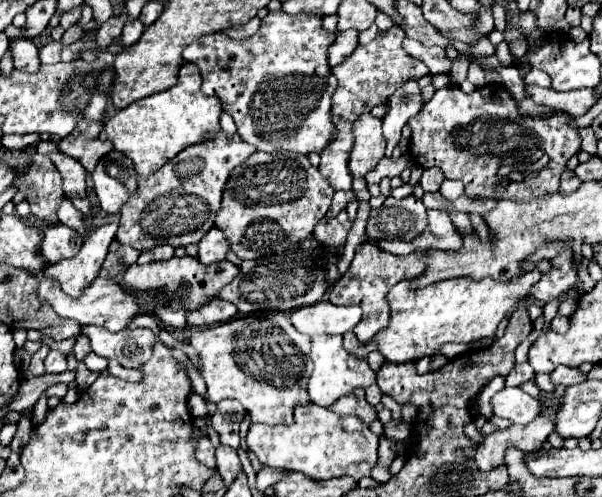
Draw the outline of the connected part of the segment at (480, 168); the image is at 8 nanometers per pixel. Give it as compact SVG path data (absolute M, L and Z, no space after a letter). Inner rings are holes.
M447 84L441 90L435 90L433 98L421 108L421 112L409 120L409 126L413 128L409 152L423 168L439 166L445 178L463 180L465 196L469 198L529 202L531 198L559 192L559 178L565 164L581 146L579 130L571 120L573 118L565 112L555 112L547 118L521 114L515 98L503 84L487 84L475 88L471 94L465 94L455 84ZM525 150L529 150L529 154L541 150L549 156L549 164L541 168L539 174L529 174L523 182L513 182L509 176L499 178L497 172L503 158L523 154Z

